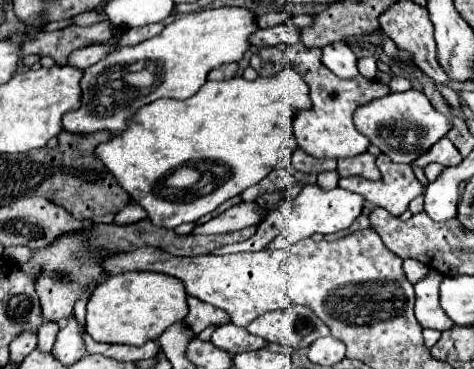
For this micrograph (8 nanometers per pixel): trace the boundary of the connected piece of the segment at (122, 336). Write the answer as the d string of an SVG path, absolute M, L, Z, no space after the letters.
M125 272L111 276L103 284L99 284L87 304L87 332L95 342L107 342L107 344L129 344L129 346L141 346L147 340L155 340L165 332L171 324L177 320L183 320L187 316L187 296L185 288L181 288L179 280L173 280L173 276L165 276L159 272Z

